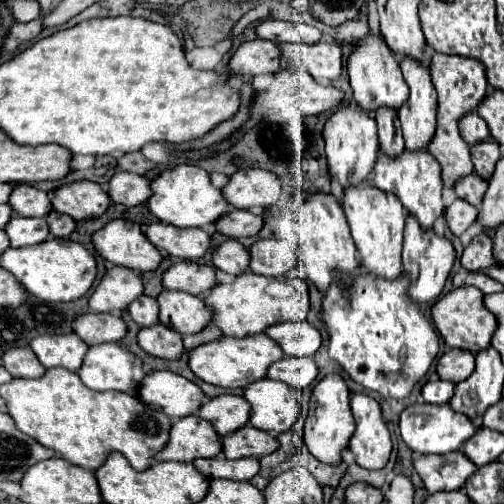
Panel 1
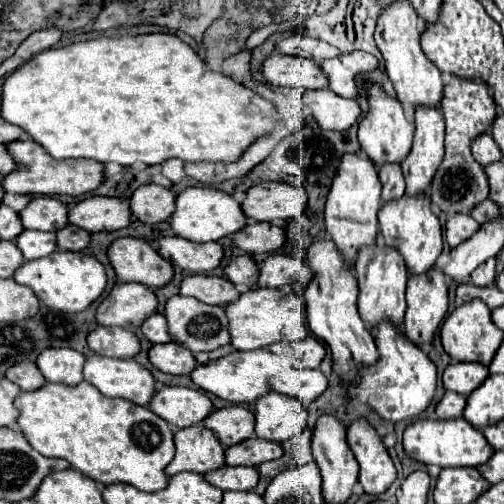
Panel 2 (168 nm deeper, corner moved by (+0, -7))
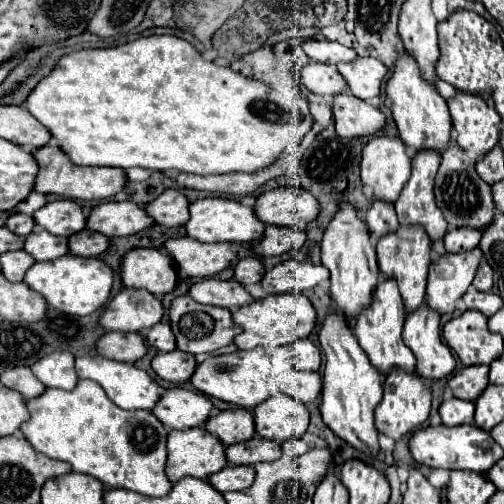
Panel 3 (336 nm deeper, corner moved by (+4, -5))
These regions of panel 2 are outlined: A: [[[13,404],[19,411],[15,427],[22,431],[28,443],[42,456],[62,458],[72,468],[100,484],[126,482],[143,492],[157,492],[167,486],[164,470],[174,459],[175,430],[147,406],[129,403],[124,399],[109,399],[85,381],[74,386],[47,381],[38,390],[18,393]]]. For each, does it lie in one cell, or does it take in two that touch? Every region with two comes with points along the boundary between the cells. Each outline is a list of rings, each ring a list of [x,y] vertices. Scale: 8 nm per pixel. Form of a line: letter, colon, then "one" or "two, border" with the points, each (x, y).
A: one

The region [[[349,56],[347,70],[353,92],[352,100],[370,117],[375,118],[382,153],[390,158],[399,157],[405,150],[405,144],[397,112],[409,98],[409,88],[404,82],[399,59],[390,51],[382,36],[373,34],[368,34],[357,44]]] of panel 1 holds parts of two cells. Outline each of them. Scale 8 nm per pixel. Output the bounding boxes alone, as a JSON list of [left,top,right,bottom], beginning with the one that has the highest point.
[[347,34,409,118],[375,108,405,158]]

